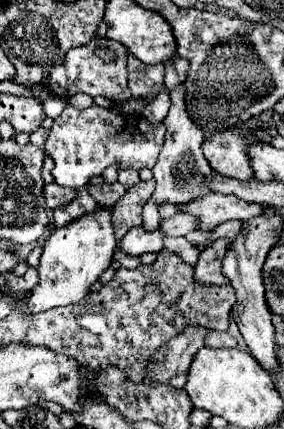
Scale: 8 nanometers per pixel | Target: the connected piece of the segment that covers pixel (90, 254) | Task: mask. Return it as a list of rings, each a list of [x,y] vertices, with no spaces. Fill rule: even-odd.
[[[102,211],[102,215],[84,215],[84,219],[76,219],[76,223],[56,229],[44,243],[44,251],[36,267],[40,281],[30,291],[22,315],[34,315],[82,301],[98,277],[110,267],[114,247],[116,241],[110,223],[110,211]]]

